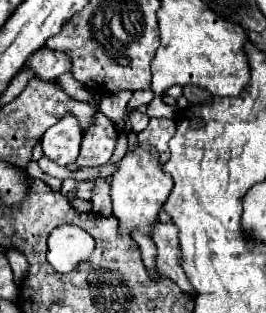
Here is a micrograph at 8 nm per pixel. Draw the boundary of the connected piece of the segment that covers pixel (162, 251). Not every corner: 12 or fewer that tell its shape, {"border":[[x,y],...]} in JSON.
{"border":[[154,225],[156,271],[194,295],[178,261],[178,229]]}

